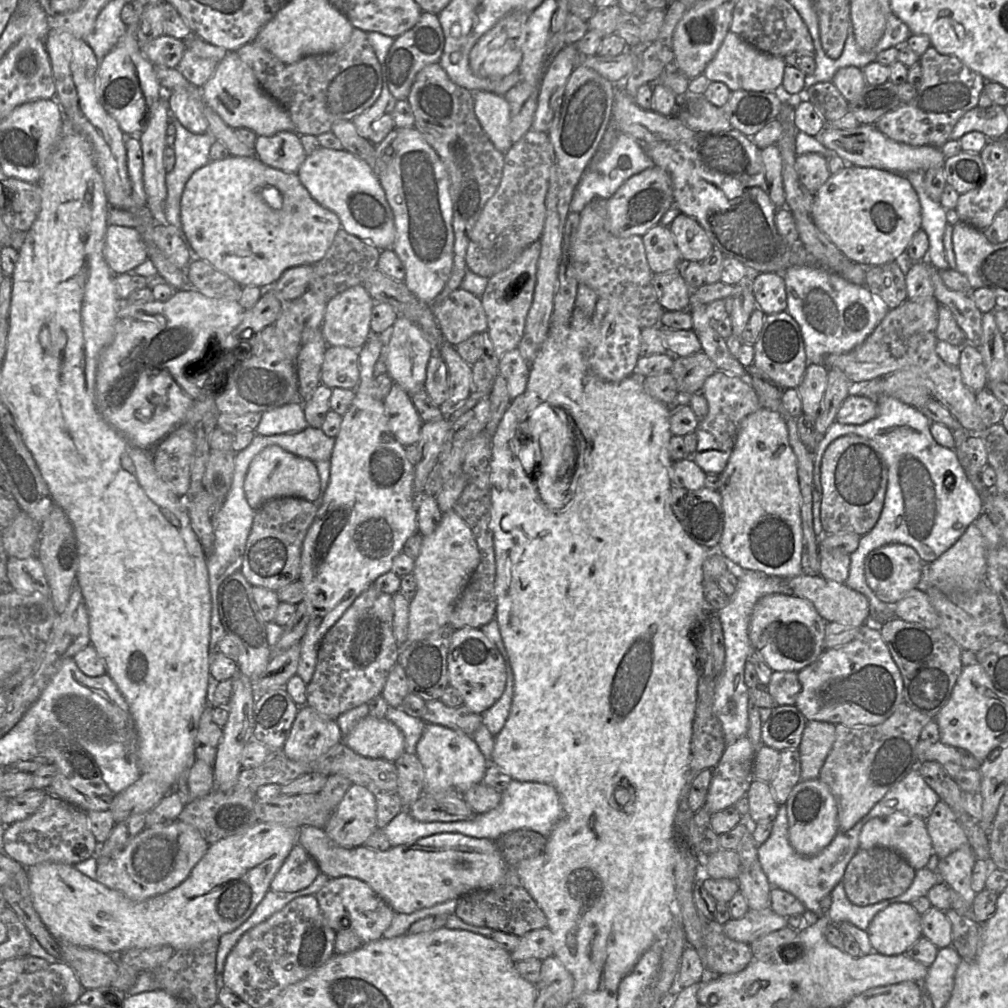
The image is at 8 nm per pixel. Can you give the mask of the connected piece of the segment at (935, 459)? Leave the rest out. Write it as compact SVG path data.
M891 396L872 398L877 404L877 415L872 420L861 425L848 425L834 422L818 444L814 455L813 485L815 491L821 493L821 462L828 446L837 438L848 434L860 436L873 443L880 452L888 467L888 481L881 514L874 527L860 537L857 549L850 554L850 568L845 585L863 594L869 603L868 620L872 624L881 625L895 617L894 607L879 600L869 588L865 574L864 561L866 556L881 546L898 543L912 547L925 564L940 557L962 536L967 527L983 513L983 498L969 481L961 466L954 449L939 445L930 432L931 421L917 408L907 405Z

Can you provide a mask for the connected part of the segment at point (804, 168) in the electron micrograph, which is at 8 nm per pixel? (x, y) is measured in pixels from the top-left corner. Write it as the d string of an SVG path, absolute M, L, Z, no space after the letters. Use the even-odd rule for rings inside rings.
M807 152L797 156L795 171L803 186L812 193L816 193L831 175L827 159L816 152Z

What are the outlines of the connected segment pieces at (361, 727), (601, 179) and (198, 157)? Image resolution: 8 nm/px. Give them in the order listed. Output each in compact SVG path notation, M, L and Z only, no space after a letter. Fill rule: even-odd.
M366 716L360 720L342 742L357 754L395 762L405 753L401 730L385 717Z
M620 133L612 149L597 163L590 161L584 172L571 201L571 212L580 213L595 198L609 200L615 192L632 176L654 167L655 163L646 153L644 146L635 138Z
M170 116L176 129L174 145L176 161L172 171L166 175L167 197L165 200L165 222L181 232L181 197L191 175L210 160L210 149L215 138L209 133L195 134Z

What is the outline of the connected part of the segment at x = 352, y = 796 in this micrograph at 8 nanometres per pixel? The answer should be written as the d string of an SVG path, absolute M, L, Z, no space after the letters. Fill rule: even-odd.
M356 784L347 790L324 827L329 838L343 848L365 845L376 829L375 797Z

